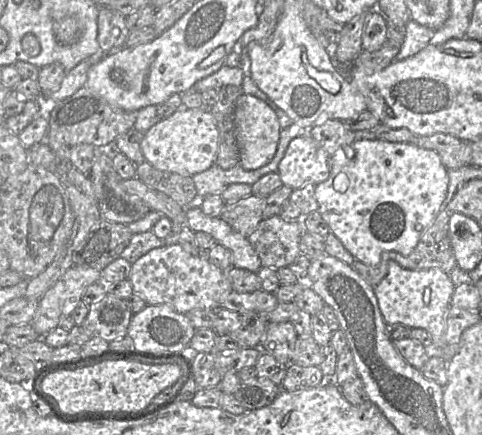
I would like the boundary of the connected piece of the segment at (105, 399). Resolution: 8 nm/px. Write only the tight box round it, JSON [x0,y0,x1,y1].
[42,359,183,414]

